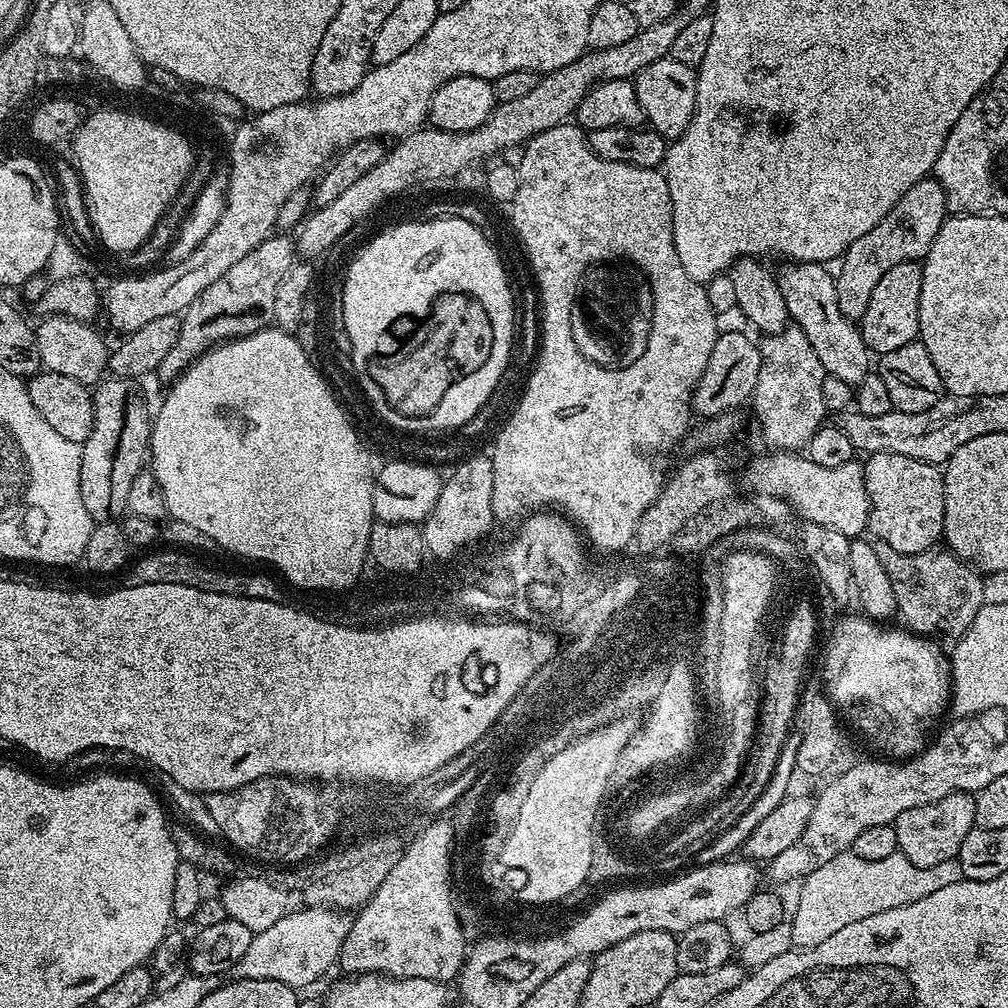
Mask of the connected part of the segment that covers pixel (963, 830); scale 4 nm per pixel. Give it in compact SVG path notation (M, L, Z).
M951 792L933 804L906 810L894 822L898 834L898 851L914 866L929 868L938 862L955 860L962 850L962 838L974 826L974 799L966 792Z

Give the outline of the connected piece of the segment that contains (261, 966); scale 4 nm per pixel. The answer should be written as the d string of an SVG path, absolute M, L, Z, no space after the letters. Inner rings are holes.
M327 905L291 909L273 925L259 929L247 944L246 953L232 969L237 980L282 982L297 990L318 981L339 959L342 942L353 919L344 910Z

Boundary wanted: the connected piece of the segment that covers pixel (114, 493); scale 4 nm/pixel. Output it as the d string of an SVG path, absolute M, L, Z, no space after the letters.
M110 376L102 380L93 391L94 426L91 428L90 438L81 447L80 489L83 505L95 523L113 521L125 513L131 483L143 471L150 454L152 410L149 410L139 384L139 381L131 377Z

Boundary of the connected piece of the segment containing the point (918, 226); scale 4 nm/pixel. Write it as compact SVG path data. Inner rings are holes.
M925 178L914 182L900 201L870 230L870 234L862 234L849 248L844 251L839 261L840 272L835 273L836 289L838 290L838 306L842 314L853 322L858 322L866 314L866 306L870 306L870 297L878 282L890 266L898 266L898 262L907 260L923 261L924 255L934 246L934 238L938 238L938 230L948 219L950 209L948 199L942 190L939 180Z

